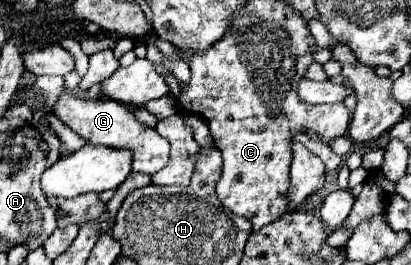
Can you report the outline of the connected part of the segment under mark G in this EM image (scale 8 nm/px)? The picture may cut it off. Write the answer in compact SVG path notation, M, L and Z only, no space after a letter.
M68 90L60 96L60 100L54 106L54 114L70 126L76 134L80 134L86 142L92 144L104 144L104 146L118 146L118 148L130 148L132 150L132 170L152 176L160 168L166 166L170 156L170 142L162 138L154 128L142 124L136 120L134 112L120 102L114 100L100 100L100 98L74 98Z

